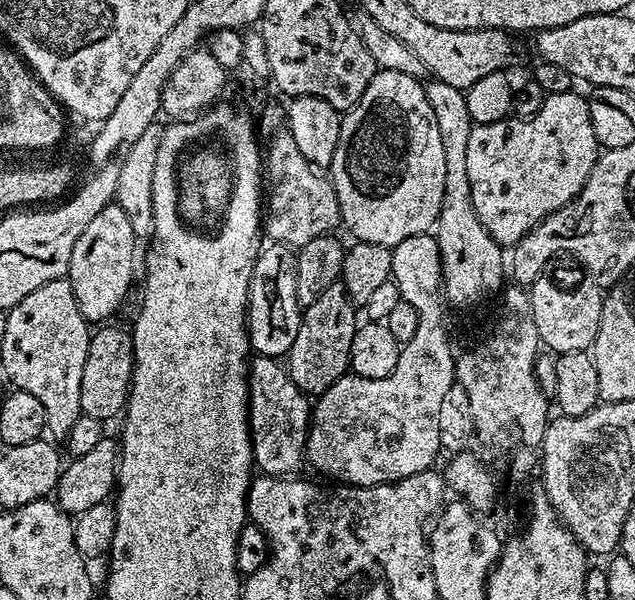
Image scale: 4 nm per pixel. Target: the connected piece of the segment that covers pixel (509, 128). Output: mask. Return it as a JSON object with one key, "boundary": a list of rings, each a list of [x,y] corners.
{"boundary":[[[570,90],[563,94],[551,94],[542,99],[541,109],[534,116],[529,116],[526,120],[513,120],[506,118],[491,122],[490,124],[472,125],[470,137],[467,138],[467,178],[470,179],[470,198],[473,200],[474,214],[478,216],[479,222],[486,228],[487,234],[500,246],[512,246],[519,242],[539,223],[544,216],[549,216],[555,210],[567,206],[581,193],[591,170],[595,166],[599,155],[599,145],[595,138],[595,126],[591,126],[591,114],[589,113],[589,102],[584,95],[580,96],[577,90]]]}

